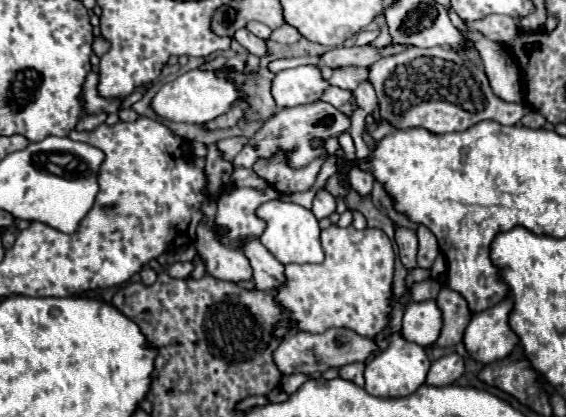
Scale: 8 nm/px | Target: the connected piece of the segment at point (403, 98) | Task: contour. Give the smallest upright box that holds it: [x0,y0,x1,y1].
[368,46,530,134]

